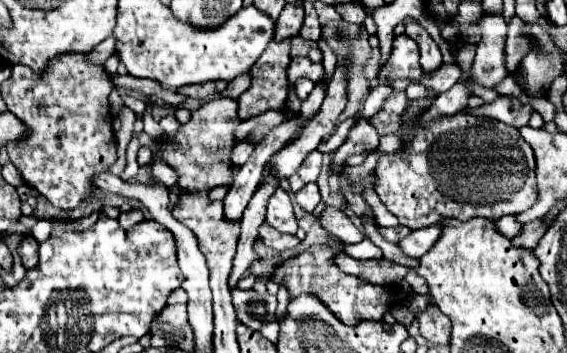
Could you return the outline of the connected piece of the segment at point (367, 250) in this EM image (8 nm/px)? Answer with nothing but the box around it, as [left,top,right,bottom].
[326,233,383,260]

